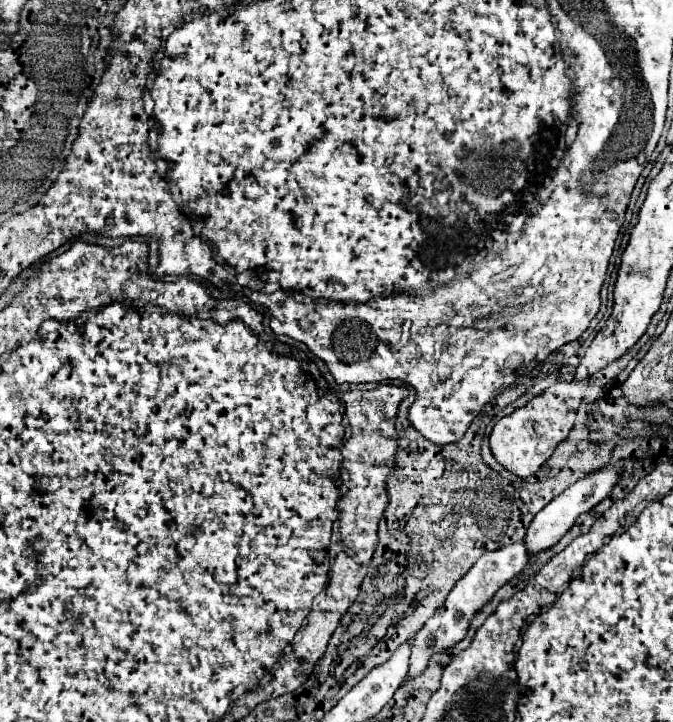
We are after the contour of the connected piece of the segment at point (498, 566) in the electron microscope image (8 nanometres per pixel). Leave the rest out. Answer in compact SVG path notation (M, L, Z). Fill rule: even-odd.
M522 541L506 545L504 549L498 549L498 551L484 553L484 557L480 557L476 561L476 565L454 585L454 589L450 591L450 595L446 597L442 607L416 633L416 639L412 641L412 653L410 653L410 671L408 671L404 683L412 681L424 673L424 669L428 667L430 655L442 653L446 649L452 649L456 643L460 643L468 633L468 627L470 627L470 621L474 619L474 615L478 611L482 611L482 607L490 603L494 593L502 585L506 585L514 575L518 575L526 563L528 563L528 551L524 549Z

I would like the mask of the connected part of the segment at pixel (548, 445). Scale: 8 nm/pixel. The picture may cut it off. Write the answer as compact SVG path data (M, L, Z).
M556 381L542 395L534 397L522 409L500 419L490 435L490 451L494 459L518 477L534 475L552 455L556 445L564 441L574 425L576 409L582 399L582 381Z

